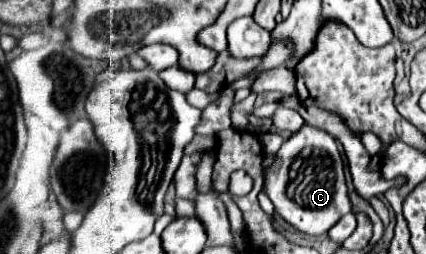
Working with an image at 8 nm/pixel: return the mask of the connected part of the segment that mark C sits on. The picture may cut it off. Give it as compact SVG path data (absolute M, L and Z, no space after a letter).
M304 124L288 140L284 140L272 164L266 166L264 192L272 200L276 214L280 214L290 226L310 236L326 234L334 222L352 212L336 138L310 124Z

